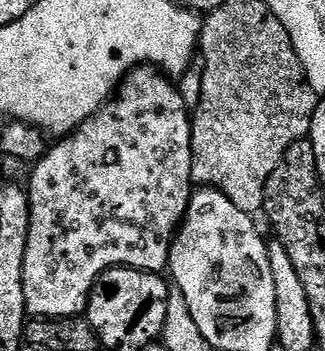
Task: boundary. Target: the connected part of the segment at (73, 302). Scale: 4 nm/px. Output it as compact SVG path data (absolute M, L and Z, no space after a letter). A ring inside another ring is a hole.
M137 66L128 73L120 82L119 88L116 89L114 95L109 99L107 104L99 108L90 118L86 118L86 122L82 122L79 128L74 132L68 133L67 136L57 139L55 143L49 147L41 160L35 161L32 177L26 183L26 191L28 193L28 241L26 242L26 254L24 255L24 269L22 270L22 282L24 283L24 310L29 317L47 318L50 320L60 320L63 316L81 315L88 307L88 299L92 293L92 287L96 284L96 279L107 270L107 268L141 268L143 272L163 273L168 268L168 259L172 253L172 242L180 227L184 222L184 215L188 213L188 203L192 200L194 185L192 182L192 117L190 115L190 104L184 101L184 96L172 84L173 81L161 69L155 66Z

